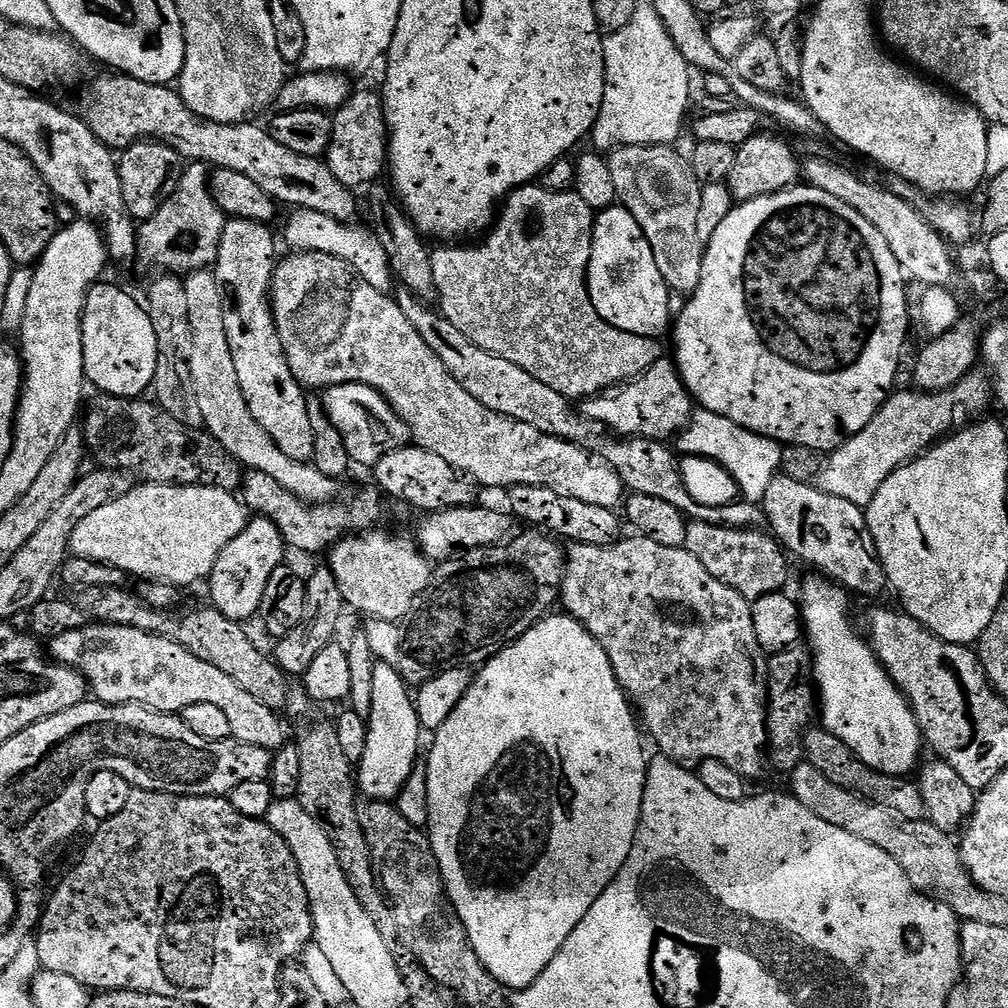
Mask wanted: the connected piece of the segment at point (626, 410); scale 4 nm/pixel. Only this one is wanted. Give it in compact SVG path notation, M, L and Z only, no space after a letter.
M662 358L647 368L641 376L615 390L589 396L583 401L584 417L603 424L609 433L620 438L671 441L683 428L694 411L694 401L688 394L684 380L671 359Z

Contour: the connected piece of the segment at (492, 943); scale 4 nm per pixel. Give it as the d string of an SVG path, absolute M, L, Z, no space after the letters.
M549 614L539 620L534 627L526 630L518 639L501 648L498 655L484 661L475 673L472 689L465 694L462 702L446 718L446 722L434 733L436 740L428 752L428 827L426 835L432 842L432 852L440 867L440 878L444 881L444 890L448 893L448 901L458 914L462 926L466 926L466 934L470 938L470 946L474 946L474 954L486 966L490 974L509 990L529 988L554 962L554 954L562 950L566 938L586 918L586 910L598 902L602 890L614 882L618 870L630 858L630 850L634 846L636 831L640 825L642 814L642 798L646 790L648 777L648 760L644 756L644 748L640 745L641 729L638 727L634 709L624 694L624 688L614 674L614 666L610 658L597 640L567 614Z

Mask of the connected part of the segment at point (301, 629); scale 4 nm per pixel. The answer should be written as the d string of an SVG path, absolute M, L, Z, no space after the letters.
M321 566L312 577L307 577L304 585L304 609L302 619L294 630L290 630L284 636L275 641L276 652L274 659L289 677L303 677L304 671L314 662L314 658L328 644L333 643L336 627L340 624L340 611L345 611L346 605L342 594L336 585L336 579L332 577L332 569Z

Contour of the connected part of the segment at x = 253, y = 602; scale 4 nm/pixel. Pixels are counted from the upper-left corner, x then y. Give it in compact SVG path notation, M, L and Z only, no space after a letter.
M252 518L245 523L243 530L225 548L214 561L210 575L207 577L208 592L212 595L211 607L218 609L226 618L248 622L260 611L262 594L270 574L285 563L286 545L280 532L266 519Z

